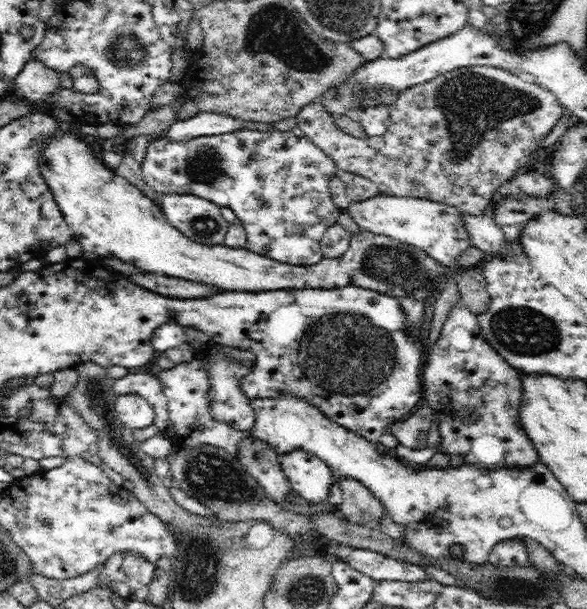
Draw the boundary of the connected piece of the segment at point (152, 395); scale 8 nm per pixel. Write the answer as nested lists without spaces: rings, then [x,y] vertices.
[[[153,368],[147,372],[132,373],[126,377],[113,380],[111,391],[115,395],[139,394],[153,407],[154,426],[163,437],[171,437],[171,420],[169,420],[167,400],[162,384]]]

